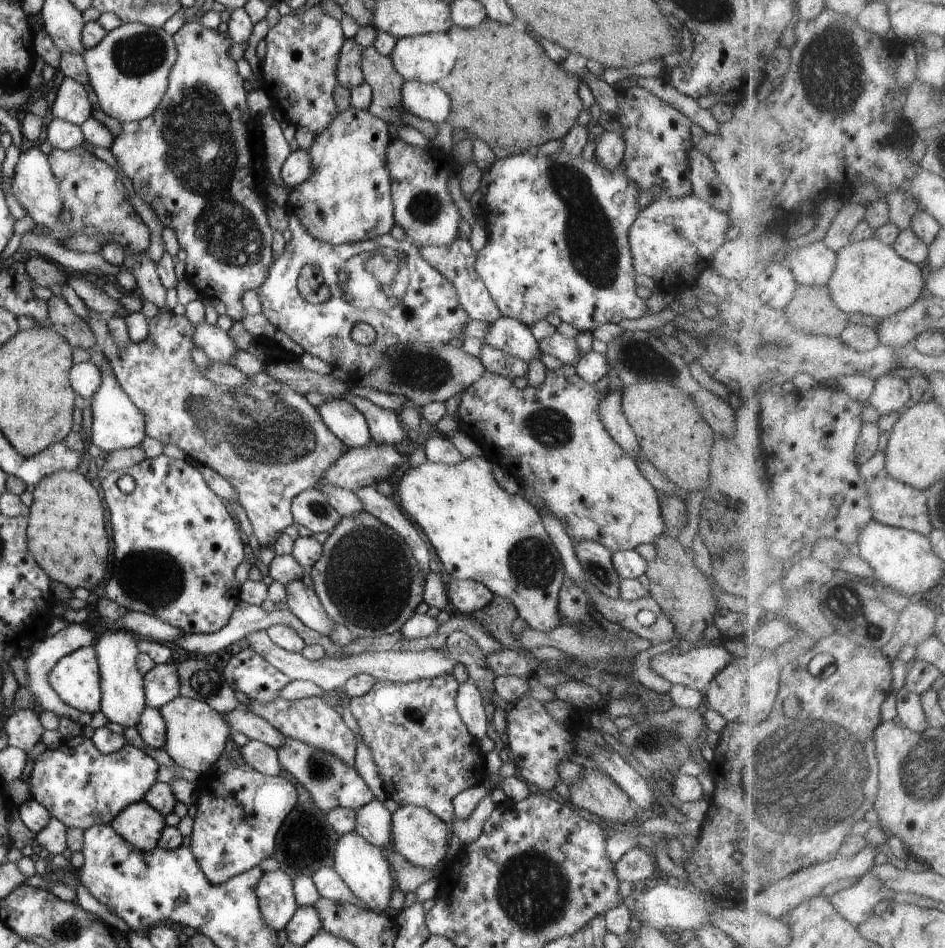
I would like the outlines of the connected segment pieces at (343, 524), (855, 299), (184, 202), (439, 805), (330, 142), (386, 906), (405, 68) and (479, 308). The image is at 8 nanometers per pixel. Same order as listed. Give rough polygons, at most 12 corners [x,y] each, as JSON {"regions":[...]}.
{"regions":[[[365,511],[312,566],[326,615],[397,635],[423,602],[412,548]],[[879,239],[838,250],[845,312],[888,319],[928,292],[922,266]],[[192,18],[110,152],[233,321],[274,262],[260,117]],[[453,674],[349,701],[386,798],[447,825],[488,778]],[[350,106],[307,150],[285,205],[350,245],[396,225],[386,122]],[[340,835],[333,868],[354,896],[390,910],[396,889],[382,850]],[[446,36],[398,39],[389,58],[404,80],[434,84],[458,60]],[[458,236],[448,246],[418,246],[452,282],[471,321],[501,318],[476,273],[477,252]]]}

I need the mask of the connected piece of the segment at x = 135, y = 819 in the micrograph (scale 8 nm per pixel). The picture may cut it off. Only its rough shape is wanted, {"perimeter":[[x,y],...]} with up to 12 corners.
{"perimeter":[[144,800],[110,822],[142,852],[156,848],[165,817]]}

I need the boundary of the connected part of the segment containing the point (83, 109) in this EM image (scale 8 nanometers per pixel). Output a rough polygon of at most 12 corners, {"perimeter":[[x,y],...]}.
{"perimeter":[[66,77],[49,106],[55,119],[77,126],[93,117],[86,88]]}

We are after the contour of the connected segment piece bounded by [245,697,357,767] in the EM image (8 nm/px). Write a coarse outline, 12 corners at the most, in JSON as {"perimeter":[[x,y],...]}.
{"perimeter":[[323,697],[245,710],[355,766],[355,734]]}

